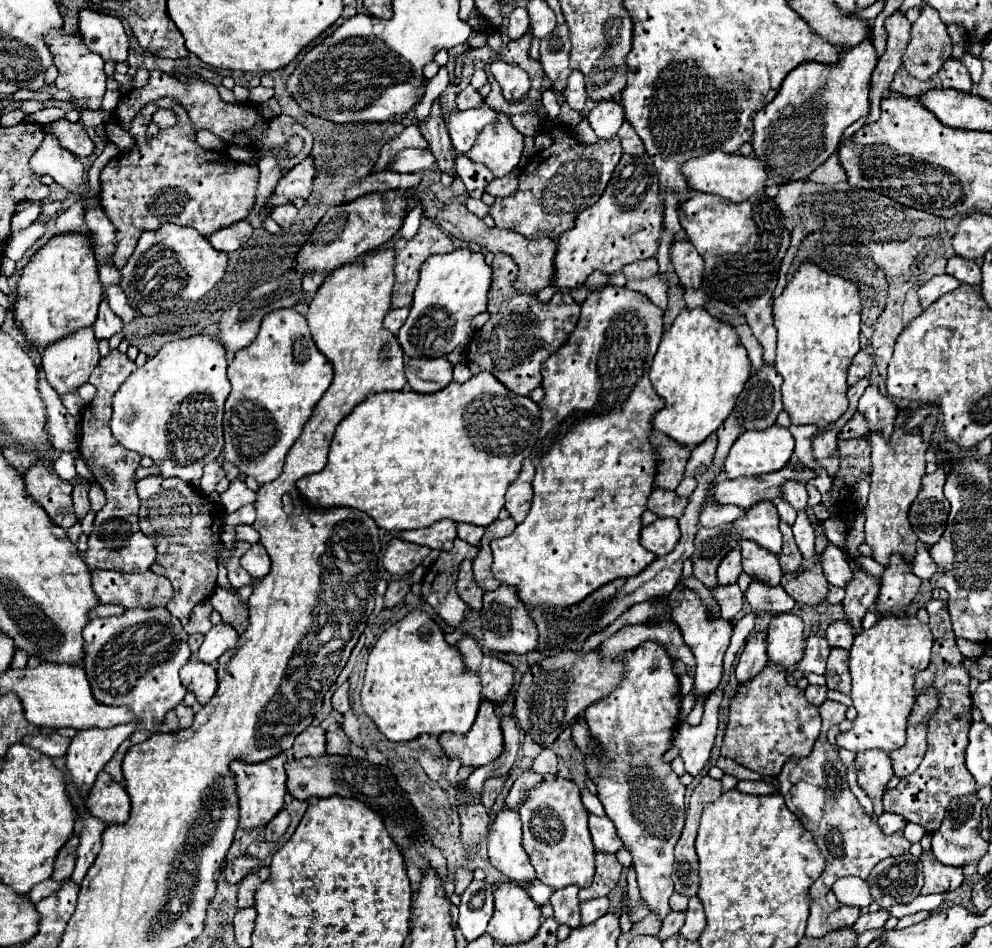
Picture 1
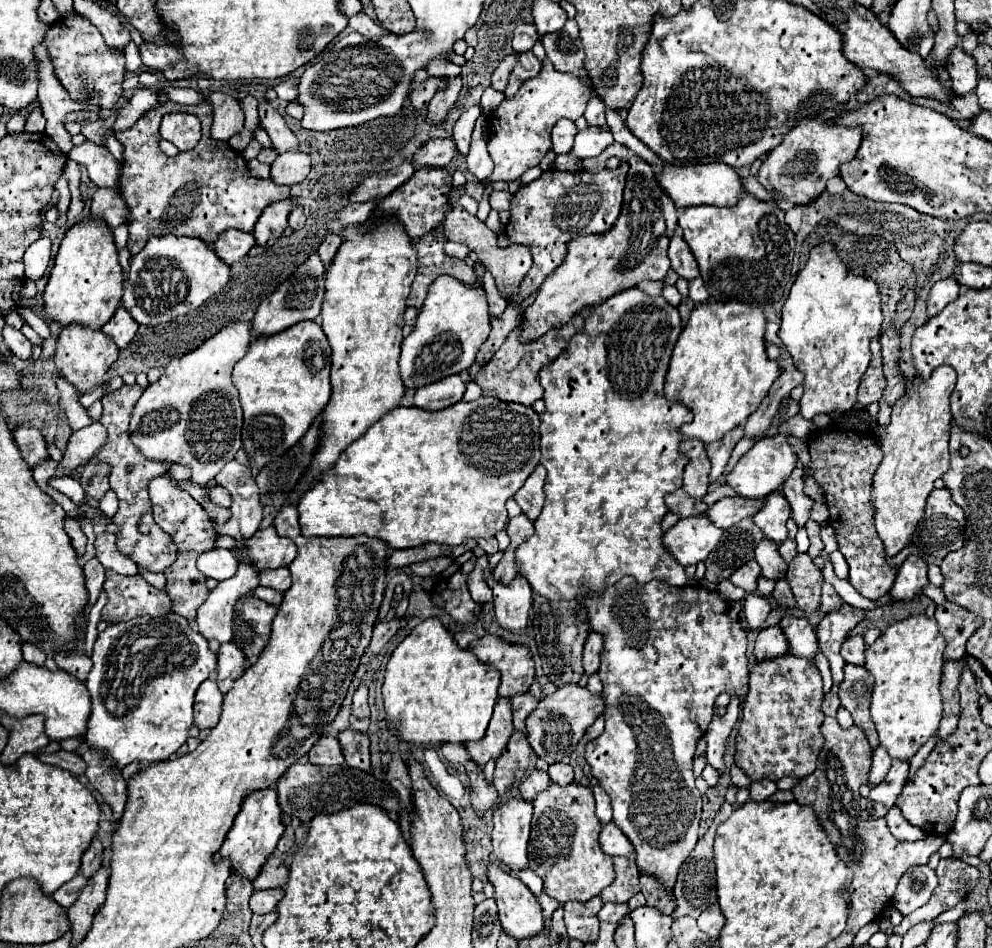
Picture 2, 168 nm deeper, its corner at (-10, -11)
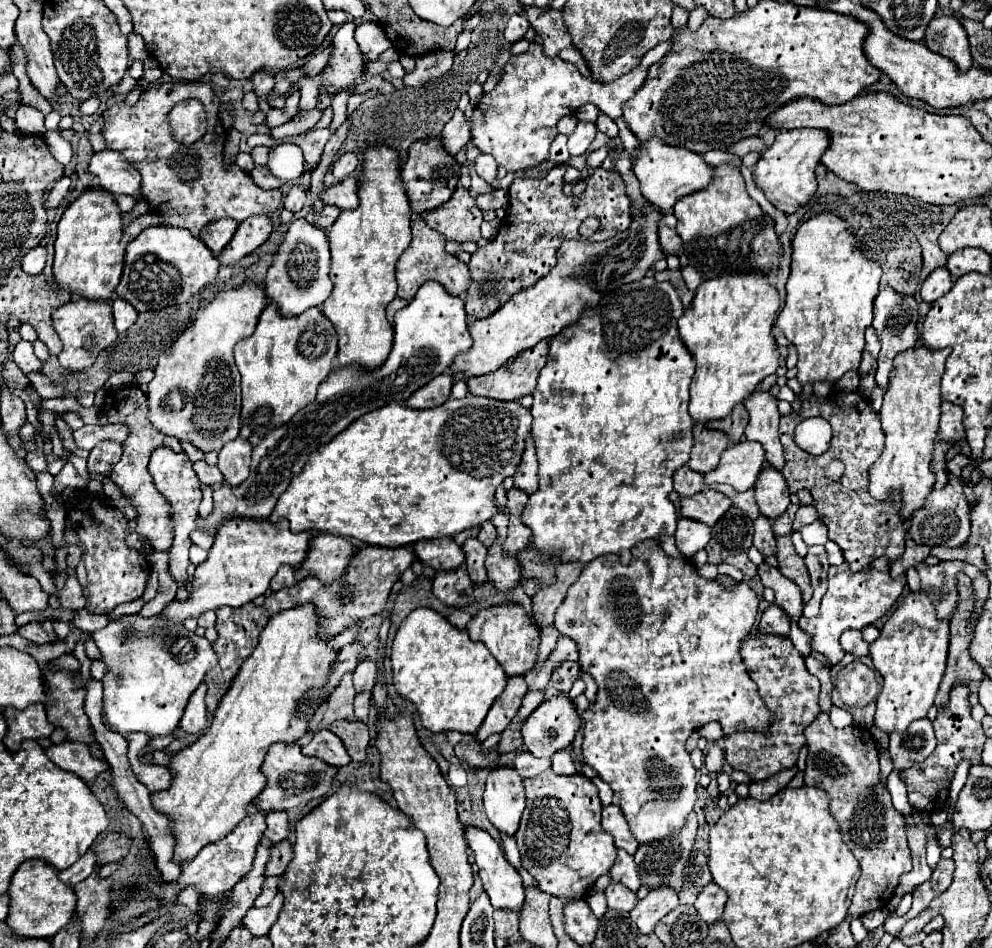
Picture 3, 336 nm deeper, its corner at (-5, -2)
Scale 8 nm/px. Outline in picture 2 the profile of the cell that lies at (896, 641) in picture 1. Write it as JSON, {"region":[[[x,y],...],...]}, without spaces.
{"region":[[[912,615],[892,623],[868,649],[866,669],[874,677],[870,713],[876,723],[880,743],[892,759],[912,759],[916,751],[932,737],[942,719],[940,677],[944,665],[946,641],[934,619]]]}

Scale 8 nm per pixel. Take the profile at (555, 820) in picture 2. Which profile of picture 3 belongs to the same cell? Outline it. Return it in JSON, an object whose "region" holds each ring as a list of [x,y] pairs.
{"region":[[[551,770],[525,780],[527,808],[515,834],[523,868],[537,880],[539,890],[557,898],[583,898],[595,880],[615,862],[613,838],[601,828],[601,802],[595,784],[583,774],[559,776]]]}

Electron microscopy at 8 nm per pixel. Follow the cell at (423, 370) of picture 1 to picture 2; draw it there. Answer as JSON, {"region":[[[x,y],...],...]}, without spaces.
{"region":[[[452,375],[448,379],[442,379],[440,383],[430,383],[428,387],[422,387],[414,395],[414,405],[426,411],[440,411],[448,405],[454,405],[462,401],[466,385],[462,383],[460,375]]]}

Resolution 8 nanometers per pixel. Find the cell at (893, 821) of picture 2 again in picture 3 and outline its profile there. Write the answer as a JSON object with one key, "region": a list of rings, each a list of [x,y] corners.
{"region":[[[891,772],[891,774],[889,774],[887,790],[891,792],[891,800],[893,800],[895,810],[899,810],[903,816],[911,816],[911,814],[913,814],[913,808],[911,808],[911,804],[909,804],[909,800],[907,800],[905,784],[901,782],[901,778],[899,778],[897,772]]]}

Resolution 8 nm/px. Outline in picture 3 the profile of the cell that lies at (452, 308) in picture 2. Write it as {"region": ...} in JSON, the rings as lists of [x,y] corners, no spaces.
{"region":[[[425,282],[415,298],[397,312],[395,318],[395,340],[387,362],[367,374],[359,366],[345,366],[333,370],[327,380],[319,386],[319,394],[307,410],[301,410],[283,424],[269,432],[257,448],[253,448],[251,476],[237,488],[227,484],[213,486],[215,508],[205,520],[199,518],[199,528],[217,528],[225,518],[267,518],[277,498],[287,490],[293,474],[299,474],[311,454],[319,446],[327,444],[339,432],[343,432],[361,414],[373,412],[389,402],[405,402],[417,388],[425,386],[435,376],[447,372],[457,354],[471,348],[471,334],[467,330],[467,312],[459,296],[447,294],[447,288],[439,282]]]}

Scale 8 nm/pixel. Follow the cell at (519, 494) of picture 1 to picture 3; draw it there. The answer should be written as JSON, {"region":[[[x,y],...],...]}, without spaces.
{"region":[[[527,436],[527,440],[525,440],[523,460],[521,460],[517,472],[513,474],[513,486],[527,492],[527,494],[533,494],[539,488],[539,482],[537,482],[537,456],[535,456],[535,446],[533,446],[531,436]]]}

